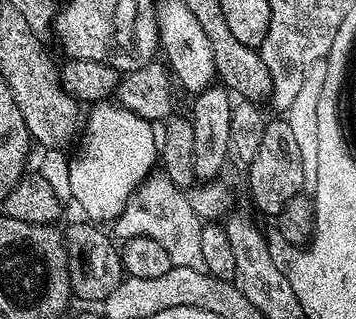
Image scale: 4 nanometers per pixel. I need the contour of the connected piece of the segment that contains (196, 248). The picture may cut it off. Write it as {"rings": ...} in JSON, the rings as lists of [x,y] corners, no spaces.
{"rings":[[[151,175],[128,199],[119,217],[114,219],[113,233],[119,239],[154,239],[156,243],[161,243],[161,247],[165,247],[172,266],[205,270],[205,258],[201,252],[201,231],[204,224],[205,221],[190,205],[190,199],[184,190],[178,189],[168,177]]]}

